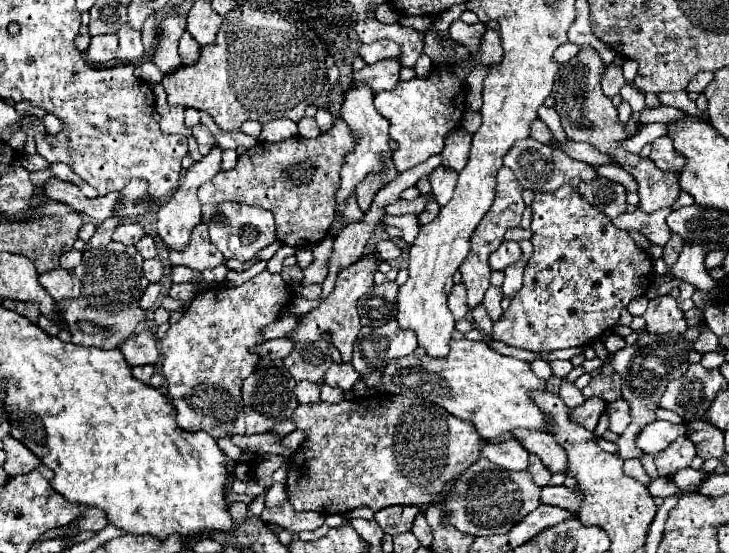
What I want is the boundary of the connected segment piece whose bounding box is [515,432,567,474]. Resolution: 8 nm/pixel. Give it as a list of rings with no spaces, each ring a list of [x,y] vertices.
[[[515,432],[515,438],[527,452],[537,454],[551,474],[567,474],[567,452],[547,432]]]

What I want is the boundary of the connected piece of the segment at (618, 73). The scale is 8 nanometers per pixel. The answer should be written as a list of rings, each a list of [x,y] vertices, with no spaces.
[[[609,64],[607,72],[603,74],[603,80],[601,80],[601,86],[603,86],[603,94],[607,94],[609,98],[617,96],[619,90],[625,86],[625,78],[623,78],[623,70],[619,66],[613,66]]]

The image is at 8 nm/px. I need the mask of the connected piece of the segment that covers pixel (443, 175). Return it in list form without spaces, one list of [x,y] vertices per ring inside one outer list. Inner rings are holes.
[[[445,170],[445,172],[431,172],[429,174],[429,182],[435,194],[435,200],[441,204],[447,204],[453,196],[453,188],[457,182],[457,172],[453,170]]]

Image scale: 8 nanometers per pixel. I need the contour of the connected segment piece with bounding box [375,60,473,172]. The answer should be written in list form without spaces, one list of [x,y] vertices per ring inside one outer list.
[[[473,60],[459,74],[453,74],[445,68],[435,68],[429,78],[399,82],[395,90],[379,92],[375,96],[375,108],[389,120],[389,132],[397,144],[397,150],[393,152],[397,172],[405,172],[443,150],[447,132],[459,126],[466,111],[465,80],[471,66]]]

